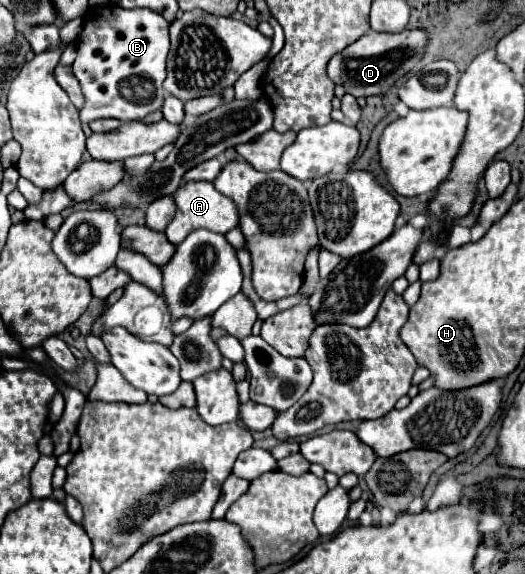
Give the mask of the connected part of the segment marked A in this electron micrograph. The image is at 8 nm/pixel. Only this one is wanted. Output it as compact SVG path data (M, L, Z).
M186 182L182 188L174 192L174 200L178 206L176 216L164 230L166 238L172 244L180 244L180 240L184 240L184 236L188 236L188 232L196 228L208 228L210 232L226 234L240 224L240 214L236 212L236 204L232 204L232 200L228 200L224 194L216 192L212 182Z

